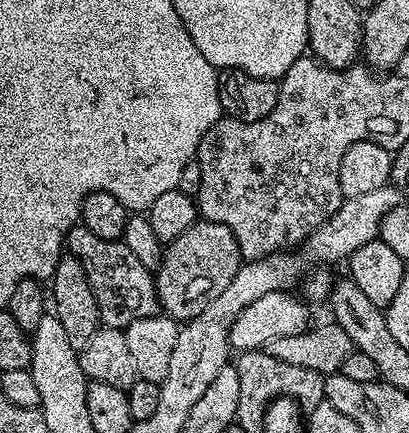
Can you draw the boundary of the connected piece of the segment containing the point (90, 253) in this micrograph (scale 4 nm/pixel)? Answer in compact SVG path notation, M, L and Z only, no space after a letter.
M76 225L68 233L65 247L70 255L81 261L81 269L85 269L85 277L89 277L89 289L93 289L93 297L97 297L102 326L126 329L141 317L160 314L152 268L141 265L141 261L137 261L137 256L129 250L129 245L117 239L97 237L89 233L89 229Z

